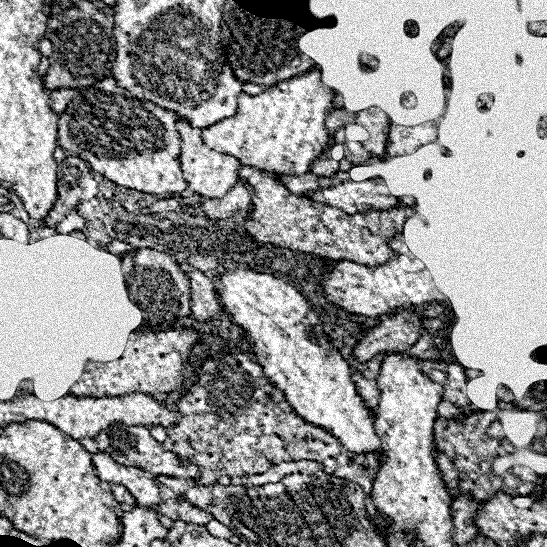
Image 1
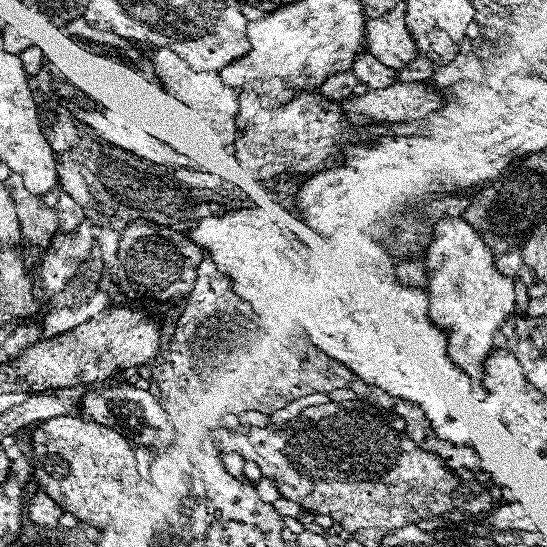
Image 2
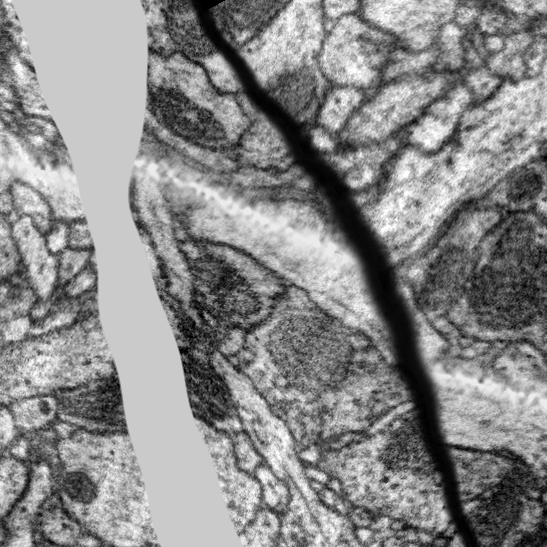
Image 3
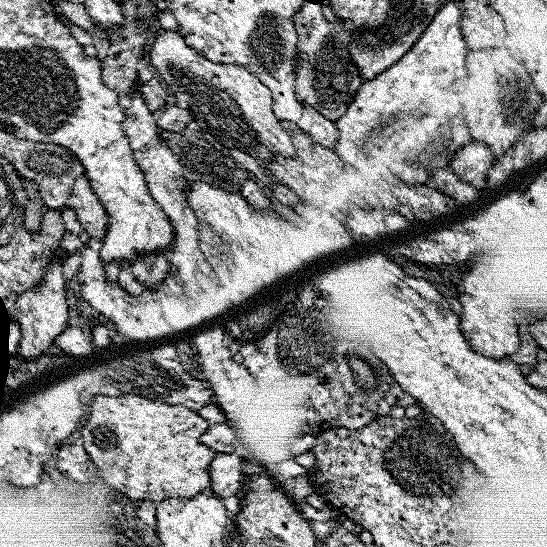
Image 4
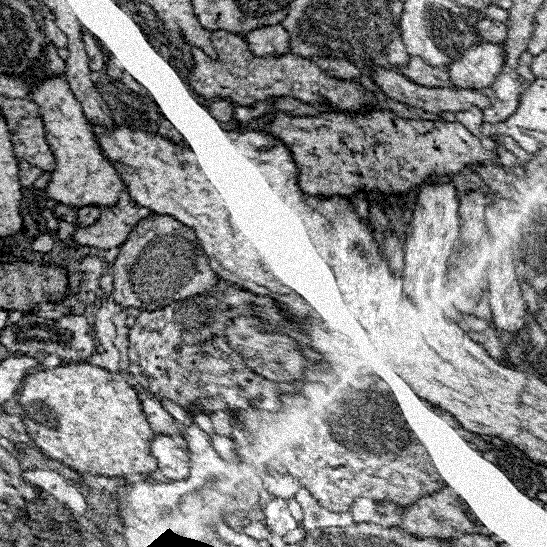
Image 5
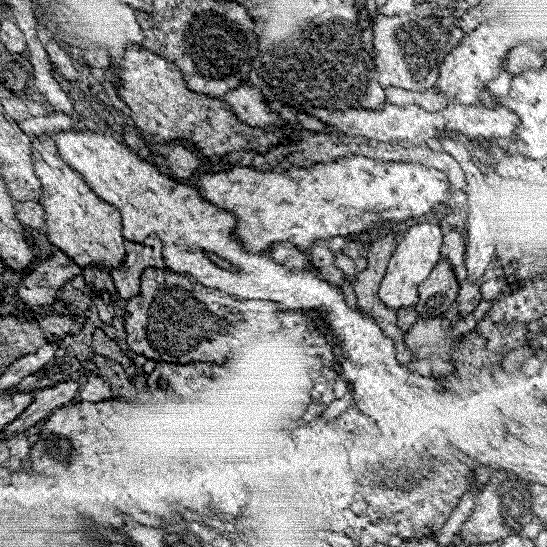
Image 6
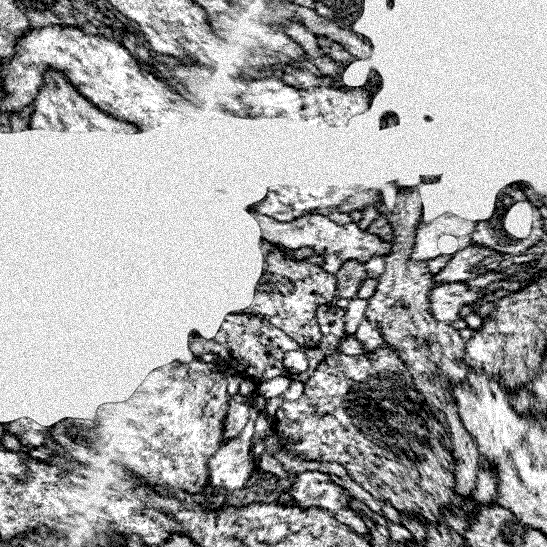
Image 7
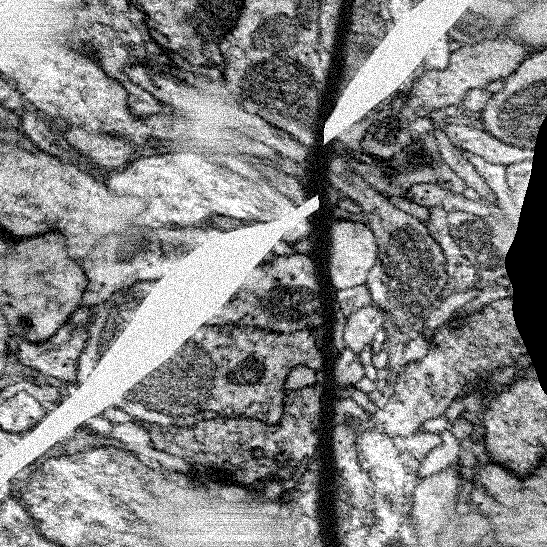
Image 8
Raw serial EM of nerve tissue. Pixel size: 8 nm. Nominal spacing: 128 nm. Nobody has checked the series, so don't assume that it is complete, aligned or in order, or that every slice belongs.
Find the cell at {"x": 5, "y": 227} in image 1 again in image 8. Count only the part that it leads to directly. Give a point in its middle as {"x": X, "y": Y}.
{"x": 291, "y": 292}

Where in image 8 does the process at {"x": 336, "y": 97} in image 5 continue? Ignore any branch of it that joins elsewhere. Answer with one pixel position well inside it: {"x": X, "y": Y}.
{"x": 66, "y": 85}

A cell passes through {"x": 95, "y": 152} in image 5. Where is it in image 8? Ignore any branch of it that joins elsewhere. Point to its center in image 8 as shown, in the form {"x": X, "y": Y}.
{"x": 35, "y": 285}

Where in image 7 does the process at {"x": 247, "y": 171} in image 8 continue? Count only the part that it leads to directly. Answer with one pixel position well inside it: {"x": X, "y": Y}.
{"x": 301, "y": 78}

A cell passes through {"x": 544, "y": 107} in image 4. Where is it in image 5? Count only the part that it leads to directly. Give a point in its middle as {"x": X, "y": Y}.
{"x": 492, "y": 32}

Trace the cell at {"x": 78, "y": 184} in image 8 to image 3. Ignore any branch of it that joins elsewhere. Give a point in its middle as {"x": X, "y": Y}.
{"x": 477, "y": 410}

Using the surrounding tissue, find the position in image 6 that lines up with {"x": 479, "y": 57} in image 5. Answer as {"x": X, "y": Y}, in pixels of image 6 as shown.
{"x": 447, "y": 67}

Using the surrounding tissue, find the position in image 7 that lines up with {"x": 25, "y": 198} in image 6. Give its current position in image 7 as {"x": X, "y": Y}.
{"x": 18, "y": 102}

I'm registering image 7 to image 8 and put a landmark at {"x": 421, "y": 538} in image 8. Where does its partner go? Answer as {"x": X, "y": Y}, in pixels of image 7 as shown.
{"x": 490, "y": 536}

